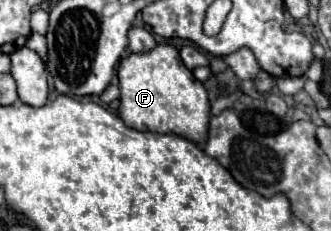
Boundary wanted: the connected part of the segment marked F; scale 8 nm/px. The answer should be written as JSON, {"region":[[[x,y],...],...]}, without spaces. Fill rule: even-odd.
{"region":[[[157,45],[149,53],[131,53],[117,71],[121,89],[119,117],[137,131],[175,133],[193,143],[205,143],[209,137],[211,105],[201,81],[185,67],[173,45]]]}

